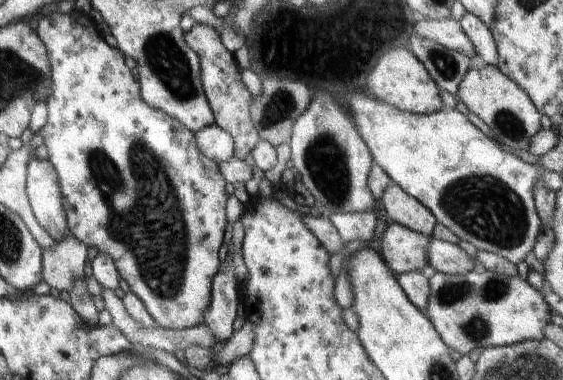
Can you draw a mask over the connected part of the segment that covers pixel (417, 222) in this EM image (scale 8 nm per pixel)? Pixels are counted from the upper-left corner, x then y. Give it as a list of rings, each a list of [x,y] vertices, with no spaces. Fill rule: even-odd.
[[[396,183],[384,191],[381,200],[387,216],[394,223],[426,236],[432,235],[437,223],[434,214],[422,202],[406,194]]]

